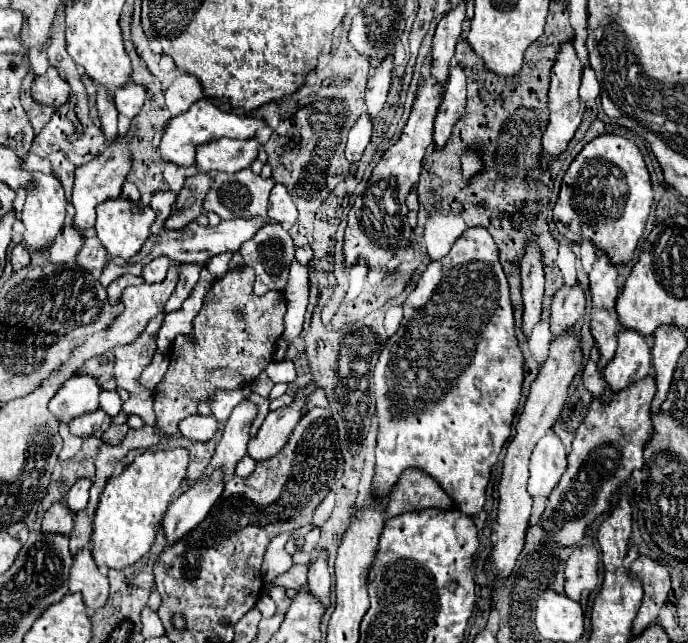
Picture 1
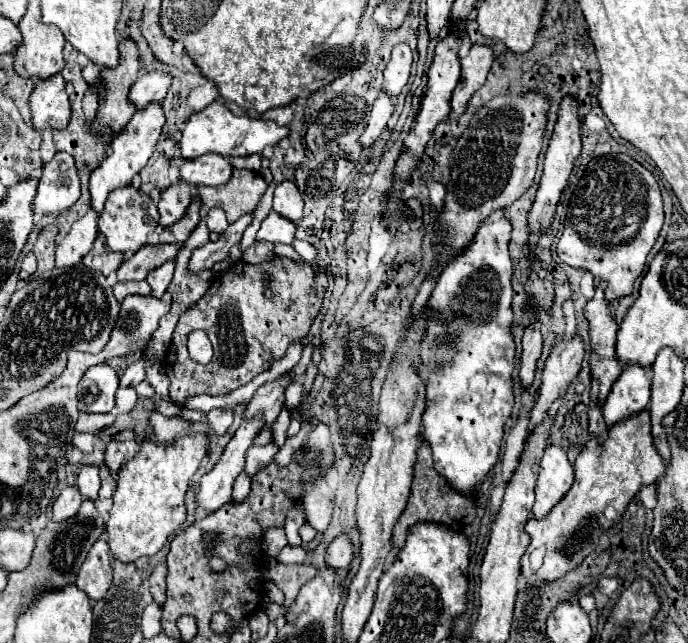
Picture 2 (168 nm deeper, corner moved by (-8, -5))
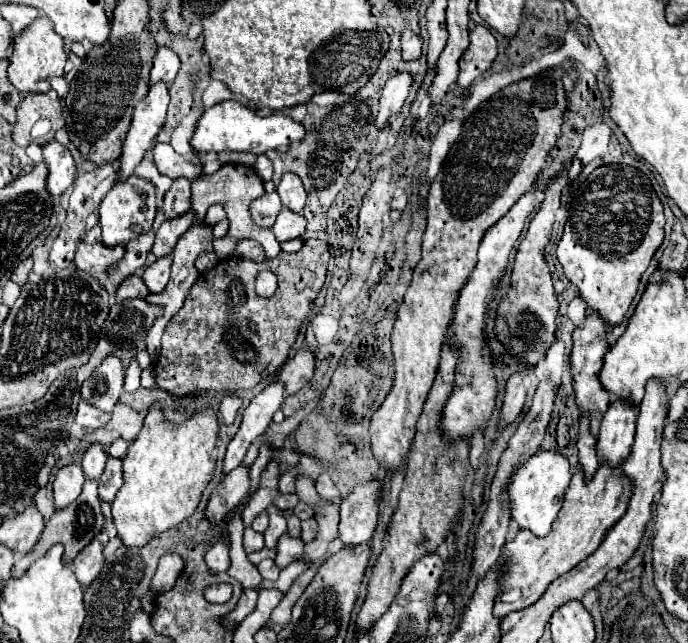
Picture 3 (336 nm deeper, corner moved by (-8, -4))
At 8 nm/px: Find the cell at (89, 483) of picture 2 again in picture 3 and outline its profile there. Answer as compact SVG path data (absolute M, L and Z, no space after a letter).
M92 443L86 453L84 453L84 459L82 459L82 469L84 469L84 475L88 479L100 479L104 467L106 467L106 461L108 461L108 449L100 443Z

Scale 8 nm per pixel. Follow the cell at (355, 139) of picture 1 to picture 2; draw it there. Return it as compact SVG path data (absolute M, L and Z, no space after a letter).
M380 92L380 96L376 98L374 106L372 106L372 114L370 114L370 122L366 126L366 130L360 136L360 146L362 148L370 148L374 144L374 140L382 134L382 130L386 128L386 122L390 120L394 112L394 102L388 94Z

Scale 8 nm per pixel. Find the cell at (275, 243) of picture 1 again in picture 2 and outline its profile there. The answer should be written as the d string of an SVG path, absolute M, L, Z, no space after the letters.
M254 242L254 244L242 254L242 260L248 262L248 264L262 264L262 262L272 260L274 256L276 256L276 254L274 254L274 244Z

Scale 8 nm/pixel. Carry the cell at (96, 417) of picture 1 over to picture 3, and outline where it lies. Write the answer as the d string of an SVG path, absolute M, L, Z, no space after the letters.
M80 401L78 405L78 413L76 413L76 423L84 429L98 429L98 427L106 427L110 421L110 413L104 413L96 407L92 407L86 401Z

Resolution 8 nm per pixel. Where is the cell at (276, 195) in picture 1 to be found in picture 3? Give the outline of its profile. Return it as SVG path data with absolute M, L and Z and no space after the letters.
M284 173L280 185L276 187L276 193L280 195L284 207L302 213L304 201L306 201L306 191L304 185L300 183L300 177L296 173Z

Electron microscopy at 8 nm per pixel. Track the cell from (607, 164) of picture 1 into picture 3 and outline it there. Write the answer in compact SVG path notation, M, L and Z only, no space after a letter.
M628 165L594 169L570 203L570 217L558 243L564 275L578 287L588 309L614 327L620 325L634 301L642 273L664 239L664 209L650 179Z

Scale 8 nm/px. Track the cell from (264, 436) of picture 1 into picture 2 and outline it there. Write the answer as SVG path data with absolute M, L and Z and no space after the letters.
M276 442L248 448L248 452L246 452L246 468L244 468L244 470L246 470L250 476L254 476L256 472L260 472L260 468L266 468L266 466L274 460L274 456L278 454L278 450L280 450L280 448L276 446Z

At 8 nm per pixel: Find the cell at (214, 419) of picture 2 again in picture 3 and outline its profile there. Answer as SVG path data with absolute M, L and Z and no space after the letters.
M226 395L226 397L222 399L222 403L220 403L220 413L222 413L222 419L224 419L226 425L232 425L232 421L234 421L234 417L236 417L236 413L238 413L240 407L242 407L242 399L240 399L240 397L230 397L230 395Z

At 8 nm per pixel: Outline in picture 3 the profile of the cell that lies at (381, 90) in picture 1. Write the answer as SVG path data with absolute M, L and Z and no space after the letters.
M410 29L402 33L402 59L412 61L422 55L422 37Z

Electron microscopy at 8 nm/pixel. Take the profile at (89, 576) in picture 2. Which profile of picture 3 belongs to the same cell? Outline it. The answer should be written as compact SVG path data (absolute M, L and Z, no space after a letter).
M100 531L100 535L96 535L96 537L76 555L76 559L72 561L72 569L74 569L78 581L80 581L84 587L88 587L88 585L96 579L96 575L100 573L100 569L102 569L102 565L104 565L104 555L102 555L102 551L104 551L106 543L108 543L108 535L106 535L106 531Z

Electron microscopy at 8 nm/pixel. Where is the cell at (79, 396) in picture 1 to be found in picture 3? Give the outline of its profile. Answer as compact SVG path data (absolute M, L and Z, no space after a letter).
M108 355L102 365L82 383L82 399L102 411L112 411L124 385L124 367L116 355Z

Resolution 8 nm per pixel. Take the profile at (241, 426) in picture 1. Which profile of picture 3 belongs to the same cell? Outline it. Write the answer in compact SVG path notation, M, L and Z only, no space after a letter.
M302 347L282 369L276 381L282 381L286 385L286 395L292 395L300 391L314 375L314 363L316 357L308 347Z

